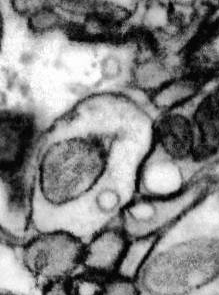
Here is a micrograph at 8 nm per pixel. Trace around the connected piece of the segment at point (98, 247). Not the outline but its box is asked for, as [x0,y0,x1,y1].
[80,229,126,271]

